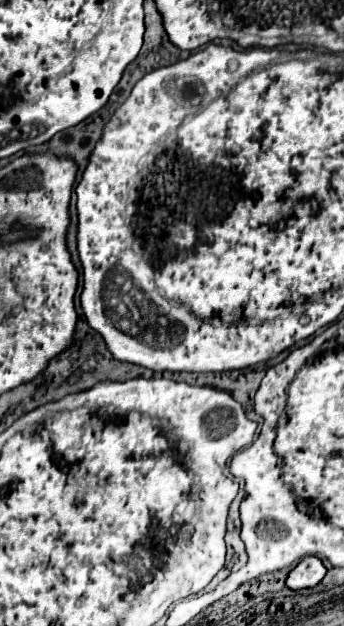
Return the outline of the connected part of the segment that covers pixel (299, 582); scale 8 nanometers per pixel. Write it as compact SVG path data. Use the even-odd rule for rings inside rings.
M306 557L302 559L288 575L286 585L290 589L308 589L318 585L326 575L326 567L318 557Z

